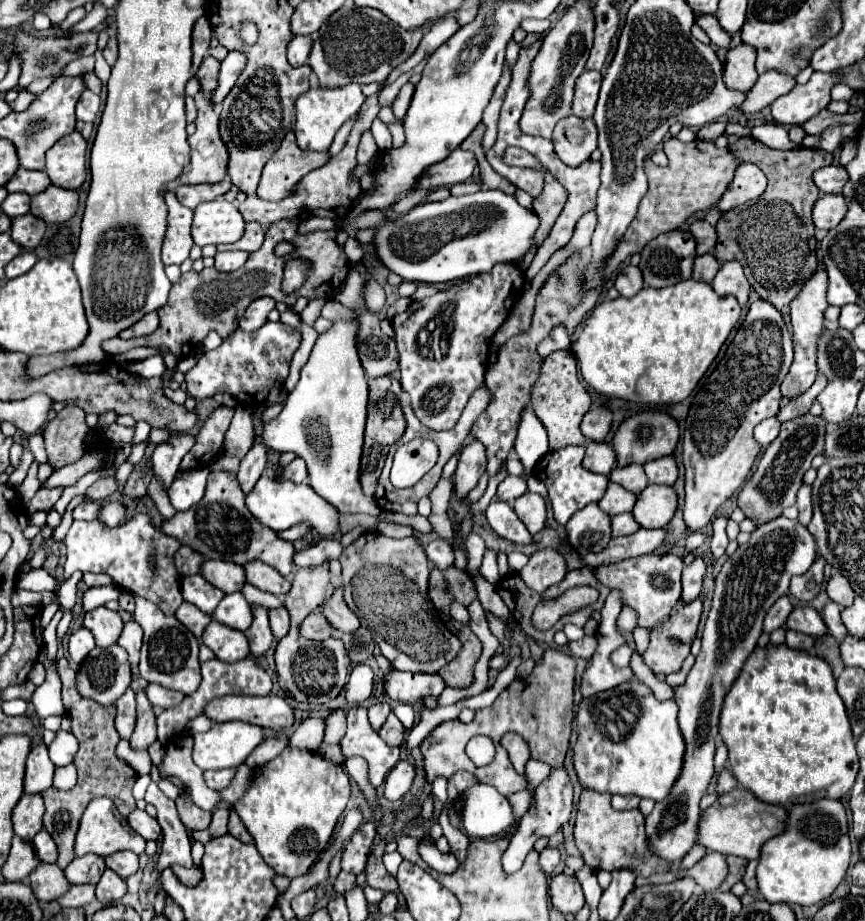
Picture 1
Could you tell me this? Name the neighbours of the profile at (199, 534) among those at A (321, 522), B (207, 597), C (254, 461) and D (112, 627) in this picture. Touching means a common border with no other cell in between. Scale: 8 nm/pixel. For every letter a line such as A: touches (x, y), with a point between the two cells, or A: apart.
A: touches (255, 517)
B: apart
C: touches (239, 484)
D: apart

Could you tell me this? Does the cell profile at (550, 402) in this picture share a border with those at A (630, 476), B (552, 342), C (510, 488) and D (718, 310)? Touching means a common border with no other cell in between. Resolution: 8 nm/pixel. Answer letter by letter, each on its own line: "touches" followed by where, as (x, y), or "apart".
A: apart
B: touches (556, 351)
C: apart
D: touches (574, 357)

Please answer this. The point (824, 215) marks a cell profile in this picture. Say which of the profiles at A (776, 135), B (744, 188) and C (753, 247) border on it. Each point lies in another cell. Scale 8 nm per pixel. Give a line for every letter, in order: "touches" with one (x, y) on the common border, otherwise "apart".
A: apart
B: apart
C: touches (812, 210)

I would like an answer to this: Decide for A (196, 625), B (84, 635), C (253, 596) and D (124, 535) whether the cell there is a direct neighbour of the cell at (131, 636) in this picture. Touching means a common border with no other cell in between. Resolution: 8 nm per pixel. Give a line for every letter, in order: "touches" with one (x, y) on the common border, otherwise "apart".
A: apart
B: apart
C: apart
D: apart

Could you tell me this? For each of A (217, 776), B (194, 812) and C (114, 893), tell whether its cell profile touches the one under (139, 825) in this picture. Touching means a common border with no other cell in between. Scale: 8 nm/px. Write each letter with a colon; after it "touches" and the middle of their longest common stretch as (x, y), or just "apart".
A: apart
B: apart
C: apart

